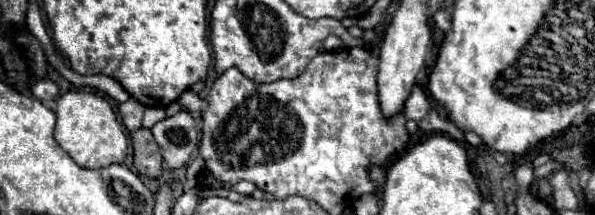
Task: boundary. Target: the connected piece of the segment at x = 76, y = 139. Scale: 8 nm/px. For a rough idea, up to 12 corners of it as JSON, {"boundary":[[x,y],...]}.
{"boundary":[[96,93],[58,99],[54,137],[84,169],[124,163],[126,133]]}

